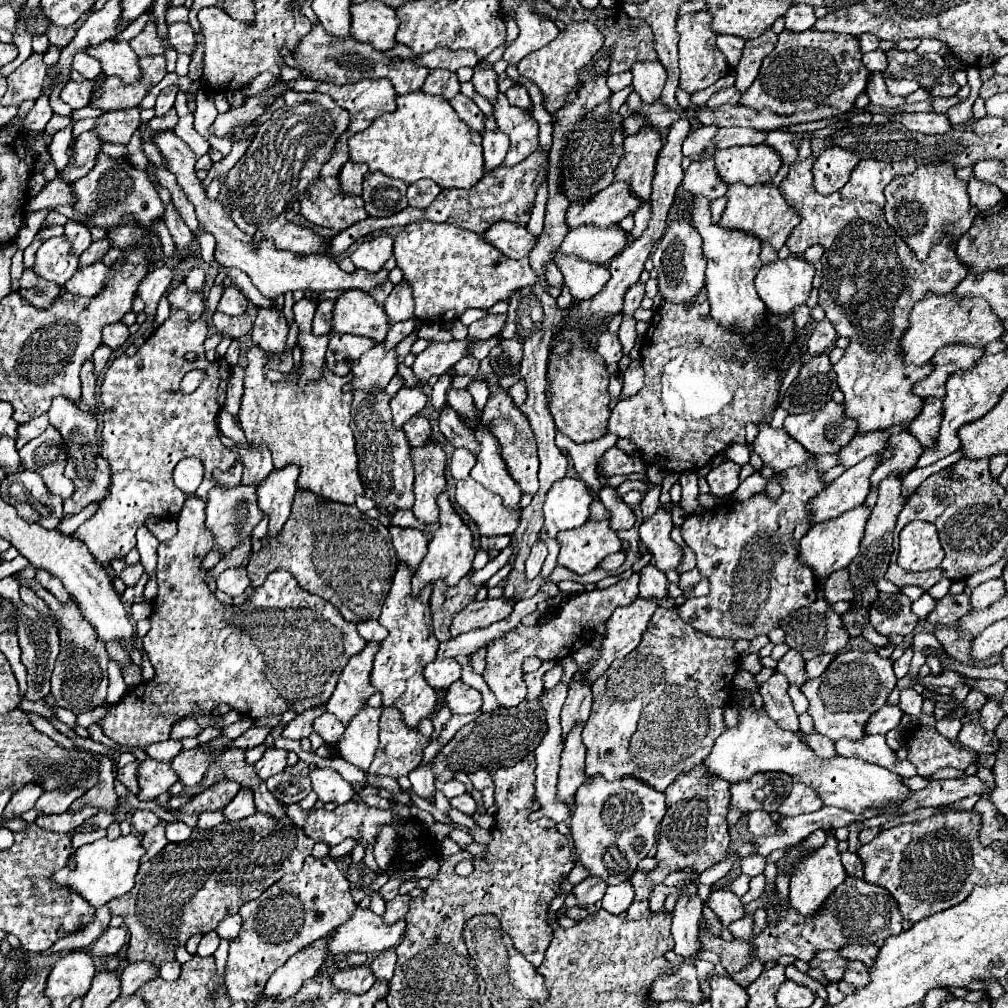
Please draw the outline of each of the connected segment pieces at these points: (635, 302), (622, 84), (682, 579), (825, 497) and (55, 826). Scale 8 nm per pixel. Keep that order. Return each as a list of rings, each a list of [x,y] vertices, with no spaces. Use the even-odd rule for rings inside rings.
[[[635,283],[635,285],[631,285],[629,289],[627,289],[627,293],[625,293],[625,305],[623,305],[623,311],[627,313],[627,315],[633,315],[633,311],[641,305],[641,299],[645,297],[645,285],[643,283]]]
[[[627,71],[627,73],[617,73],[617,75],[609,75],[607,85],[609,85],[611,91],[621,91],[621,89],[625,89],[627,85],[631,85],[631,71]]]
[[[695,569],[689,571],[689,573],[681,573],[679,575],[679,589],[681,591],[691,591],[699,583],[699,579],[701,579],[701,575]]]
[[[881,453],[869,455],[855,467],[849,467],[841,477],[837,477],[833,483],[829,483],[827,489],[821,491],[809,503],[815,523],[839,517],[845,511],[855,509],[857,505],[861,505],[867,499],[867,495],[871,491],[869,477],[875,471],[875,467],[879,465],[879,461],[877,461],[879,455]]]
[[[87,807],[77,813],[61,813],[61,815],[39,815],[35,819],[35,825],[47,829],[47,831],[57,831],[57,833],[71,833],[75,827],[79,827],[83,821],[91,819],[97,815],[97,807]]]

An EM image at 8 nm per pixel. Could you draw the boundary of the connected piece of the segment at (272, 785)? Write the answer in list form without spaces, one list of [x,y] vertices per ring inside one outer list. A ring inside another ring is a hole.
[[[279,773],[267,781],[267,789],[281,803],[299,803],[301,799],[305,799],[311,793],[311,779],[295,777],[291,773]]]

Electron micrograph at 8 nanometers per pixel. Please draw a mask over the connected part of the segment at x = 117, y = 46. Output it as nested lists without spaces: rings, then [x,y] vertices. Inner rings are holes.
[[[107,39],[97,47],[89,47],[87,53],[101,63],[105,75],[115,75],[123,83],[135,83],[141,77],[137,55],[127,41]]]

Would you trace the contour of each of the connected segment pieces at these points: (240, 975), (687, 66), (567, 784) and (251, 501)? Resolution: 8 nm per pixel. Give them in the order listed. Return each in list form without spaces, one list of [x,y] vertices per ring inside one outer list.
[[[307,857],[303,871],[271,885],[259,899],[245,903],[239,911],[243,927],[231,941],[225,965],[225,985],[231,1001],[255,1001],[265,981],[291,955],[349,921],[357,903],[349,893],[349,881],[329,857]]]
[[[699,11],[699,13],[683,15],[677,19],[677,31],[681,35],[679,39],[679,69],[681,69],[679,89],[687,93],[701,91],[731,71],[731,65],[727,65],[725,55],[715,45],[715,33],[711,31],[711,19],[713,15],[709,11]]]
[[[577,723],[565,737],[565,749],[561,753],[561,769],[559,769],[559,785],[557,785],[557,799],[563,803],[573,805],[573,797],[579,785],[585,783],[585,745],[581,739],[585,723]]]
[[[217,483],[211,493],[209,493],[209,503],[207,503],[207,521],[205,527],[215,535],[215,549],[223,549],[225,555],[243,539],[249,537],[251,531],[255,529],[255,525],[263,519],[263,513],[257,505],[257,485],[235,485],[235,487],[227,487]]]

